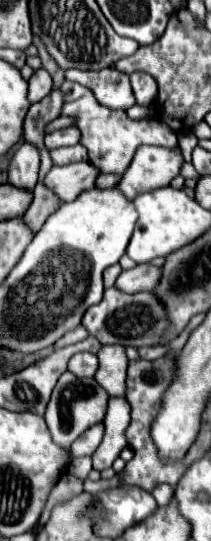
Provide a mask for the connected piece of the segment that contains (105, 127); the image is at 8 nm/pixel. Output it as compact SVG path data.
M64 80L62 92L64 92L62 114L76 118L76 126L82 132L80 144L84 144L88 148L90 162L96 164L100 168L100 172L124 174L124 170L130 166L130 162L134 158L136 148L142 146L142 144L168 146L168 148L174 148L178 144L176 132L172 128L168 128L166 122L162 122L158 118L132 120L132 118L128 118L128 114L124 110L112 110L112 108L106 108L106 106L100 106L96 102L94 94L86 86L82 86L78 82Z

